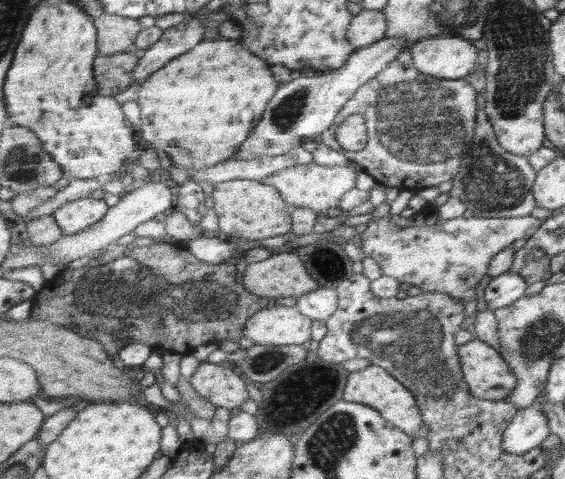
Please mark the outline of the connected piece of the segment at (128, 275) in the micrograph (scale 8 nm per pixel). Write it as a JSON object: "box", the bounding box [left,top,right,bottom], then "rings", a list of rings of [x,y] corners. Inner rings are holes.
{"box":[30,242,269,360],"rings":[[[163,242],[151,246],[113,245],[92,256],[91,262],[83,268],[77,270],[65,268],[54,278],[45,280],[44,286],[33,298],[34,305],[30,318],[63,324],[77,330],[79,334],[85,334],[87,328],[87,336],[99,340],[113,360],[118,359],[122,348],[135,343],[183,355],[209,342],[232,340],[242,343],[245,323],[256,312],[267,309],[269,304],[269,300],[257,296],[244,285],[249,265],[246,252],[243,251],[237,252],[233,258],[224,260],[221,264],[209,264],[199,260],[179,243]]]}

